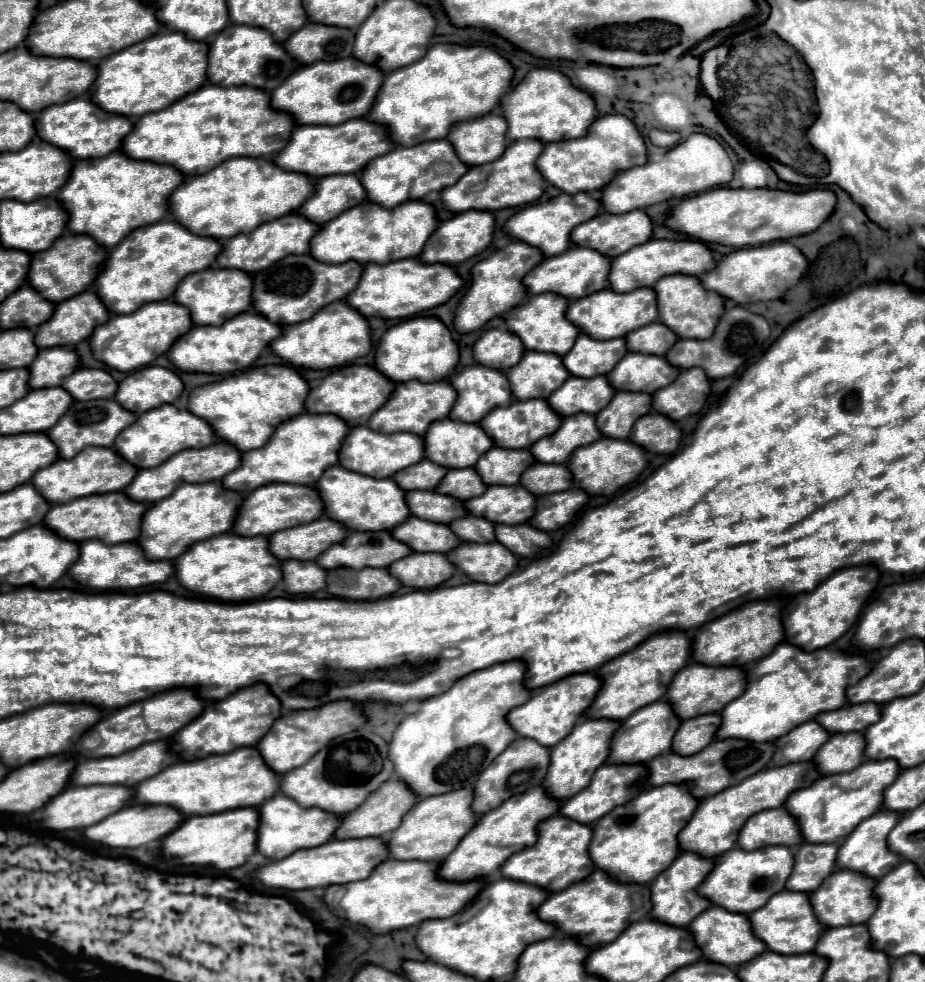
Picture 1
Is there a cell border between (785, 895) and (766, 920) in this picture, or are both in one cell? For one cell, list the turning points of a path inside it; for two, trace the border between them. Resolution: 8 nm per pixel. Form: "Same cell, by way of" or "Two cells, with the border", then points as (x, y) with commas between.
Same cell, by way of (771, 916)

